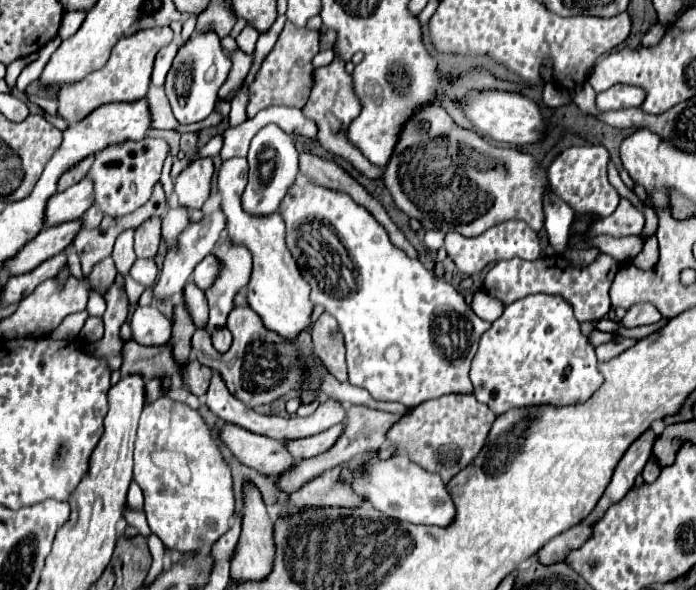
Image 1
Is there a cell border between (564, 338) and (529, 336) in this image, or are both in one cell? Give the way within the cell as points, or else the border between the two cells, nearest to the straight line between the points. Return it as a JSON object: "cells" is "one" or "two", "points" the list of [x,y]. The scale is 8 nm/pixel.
{"cells":"one","points":[[547,342]]}

